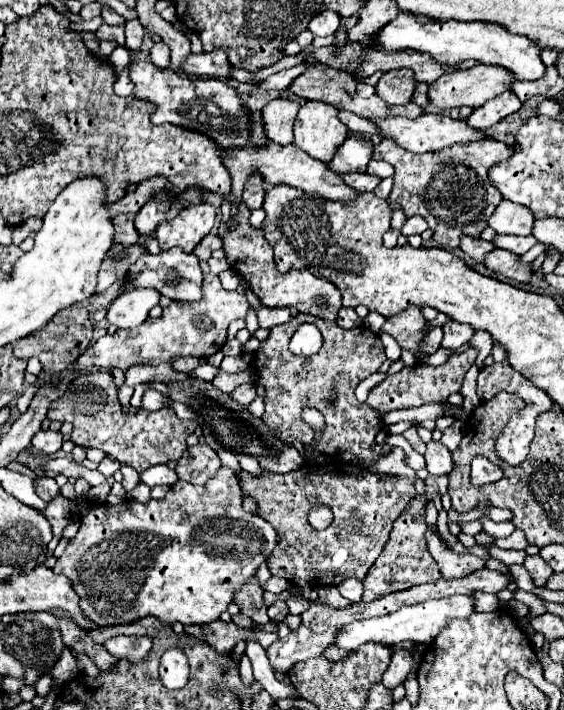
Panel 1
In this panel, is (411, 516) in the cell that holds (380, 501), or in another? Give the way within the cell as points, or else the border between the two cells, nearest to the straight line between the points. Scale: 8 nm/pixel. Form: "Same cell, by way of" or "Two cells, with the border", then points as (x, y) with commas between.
Two cells, with the border (362, 580), (364, 580), (374, 561), (384, 550), (384, 545), (388, 542), (393, 522), (402, 514), (405, 506), (409, 505), (412, 497), (417, 494)

